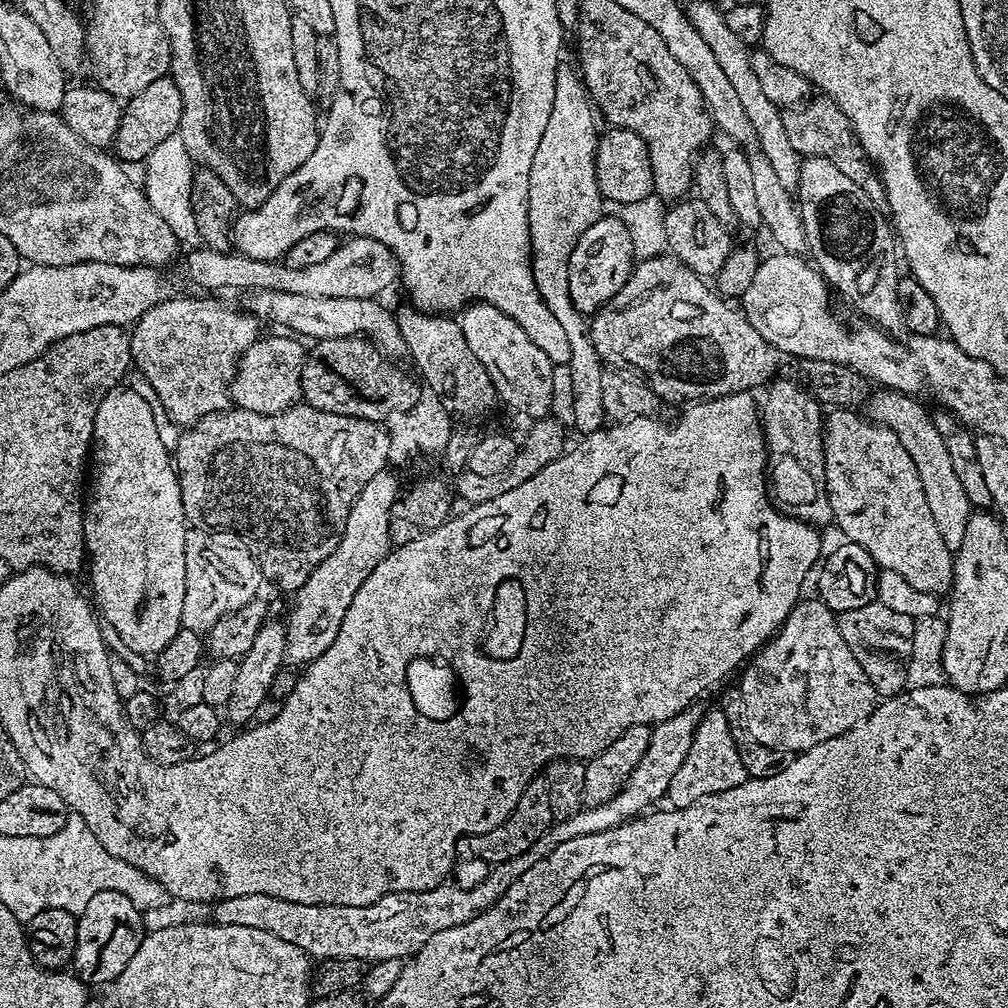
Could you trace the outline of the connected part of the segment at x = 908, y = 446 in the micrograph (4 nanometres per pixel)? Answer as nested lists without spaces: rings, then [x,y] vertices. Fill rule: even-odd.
[[[885,387],[874,392],[866,400],[867,419],[875,424],[883,424],[891,432],[898,434],[898,442],[902,442],[906,454],[914,458],[918,478],[922,478],[922,490],[926,490],[926,502],[930,505],[930,514],[938,526],[938,534],[942,534],[942,542],[946,542],[946,546],[953,550],[960,548],[970,515],[970,505],[957,475],[954,474],[950,454],[946,452],[943,436],[938,434],[929,409],[924,409],[917,397],[907,396],[905,392],[895,392],[894,389]]]

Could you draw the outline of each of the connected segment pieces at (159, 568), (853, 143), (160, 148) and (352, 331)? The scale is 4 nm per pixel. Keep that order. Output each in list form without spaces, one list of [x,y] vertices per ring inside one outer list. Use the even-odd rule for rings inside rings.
[[[117,386],[108,391],[94,418],[90,483],[84,501],[84,546],[90,568],[92,564],[91,595],[103,623],[118,632],[124,646],[152,658],[179,634],[182,627],[189,529],[184,519],[180,478],[176,475],[169,445],[168,448],[164,445],[156,425],[157,409],[142,393],[124,387]]]
[[[816,94],[807,102],[794,107],[783,109],[784,125],[786,134],[790,134],[790,146],[794,146],[797,157],[817,156],[827,158],[829,162],[834,162],[854,186],[861,188],[865,194],[874,202],[883,201],[884,183],[867,156],[864,155],[862,146],[852,129],[852,123],[838,110],[838,106],[829,96]]]
[[[178,134],[170,138],[162,138],[162,142],[158,142],[158,146],[154,146],[148,159],[143,161],[142,168],[144,168],[142,187],[148,196],[150,206],[154,206],[154,210],[173,228],[177,241],[181,245],[199,245],[201,238],[198,234],[198,222],[194,222],[194,210],[190,202],[194,162],[190,158],[182,138]]]
[[[280,291],[270,292],[268,298],[270,308],[265,310],[265,316],[303,339],[317,341],[362,336],[389,358],[400,358],[407,353],[406,342],[402,338],[402,330],[398,330],[393,311],[380,304],[379,299],[316,297]]]

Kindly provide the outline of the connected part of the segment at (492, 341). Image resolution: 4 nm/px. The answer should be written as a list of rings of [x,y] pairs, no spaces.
[[[473,302],[459,313],[458,319],[470,350],[474,350],[478,362],[486,366],[497,397],[527,418],[547,417],[551,413],[548,411],[552,408],[552,395],[556,392],[556,380],[552,377],[554,365],[534,342],[530,342],[526,330],[492,304]]]

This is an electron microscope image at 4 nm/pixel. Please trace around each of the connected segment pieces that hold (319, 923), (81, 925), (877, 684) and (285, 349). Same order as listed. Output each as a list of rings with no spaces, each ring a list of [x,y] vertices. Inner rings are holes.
[[[693,706],[682,710],[682,714],[674,714],[674,718],[666,718],[666,722],[655,725],[652,728],[650,746],[647,747],[646,754],[638,761],[628,781],[620,787],[620,792],[614,794],[614,798],[610,798],[610,802],[585,806],[580,809],[578,814],[574,814],[570,818],[556,820],[552,827],[546,830],[546,834],[542,834],[542,838],[538,838],[538,842],[534,842],[534,846],[530,846],[528,852],[518,854],[518,858],[510,858],[501,864],[491,865],[487,869],[488,873],[477,884],[472,884],[469,888],[459,888],[458,885],[452,884],[453,882],[445,882],[421,892],[386,894],[370,906],[307,904],[306,902],[286,902],[282,898],[274,898],[270,894],[238,894],[238,898],[215,901],[211,905],[211,919],[222,926],[250,926],[253,930],[266,930],[266,934],[274,934],[274,938],[282,938],[282,942],[286,942],[290,946],[298,946],[298,950],[302,950],[316,962],[345,960],[346,958],[358,958],[365,962],[405,961],[418,950],[422,950],[422,946],[426,946],[426,942],[430,942],[430,938],[434,938],[434,934],[439,934],[441,930],[450,930],[450,926],[462,926],[462,922],[470,922],[470,918],[474,918],[478,913],[494,906],[494,902],[498,902],[498,898],[502,898],[502,894],[506,894],[508,887],[514,882],[518,882],[518,878],[522,878],[522,874],[526,874],[526,870],[530,870],[530,866],[534,866],[534,862],[538,862],[546,854],[558,850],[558,846],[562,846],[562,842],[570,842],[570,838],[582,838],[586,834],[598,834],[611,828],[617,828],[619,824],[625,824],[626,821],[647,813],[655,805],[652,804],[655,800],[663,801],[668,795],[670,778],[674,778],[674,774],[678,774],[682,762],[686,762],[686,754],[694,742],[694,734],[698,730],[700,719],[703,718],[704,713],[703,707]]]
[[[99,892],[94,894],[94,898],[90,898],[90,902],[86,902],[86,910],[79,913],[76,921],[76,949],[71,963],[75,975],[85,985],[111,985],[118,974],[126,970],[146,931],[146,925],[140,916],[143,916],[141,909],[136,908],[134,902],[126,898],[126,894]]]
[[[879,602],[858,606],[858,610],[839,613],[836,625],[850,646],[850,654],[858,658],[858,666],[866,670],[870,686],[874,686],[877,697],[887,698],[905,691],[908,679],[906,670],[910,662],[910,646],[914,646],[914,620],[906,614],[898,614]]]
[[[261,335],[241,354],[236,362],[230,389],[230,400],[235,407],[260,414],[274,414],[286,411],[301,399],[300,375],[306,348],[295,335],[284,335],[286,336]]]

